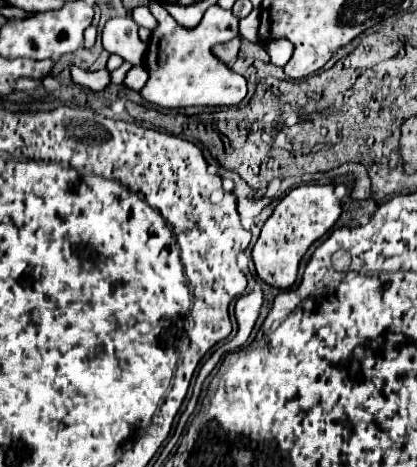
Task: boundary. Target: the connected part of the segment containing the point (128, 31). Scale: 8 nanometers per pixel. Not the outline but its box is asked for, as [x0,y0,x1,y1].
[103,17,147,65]

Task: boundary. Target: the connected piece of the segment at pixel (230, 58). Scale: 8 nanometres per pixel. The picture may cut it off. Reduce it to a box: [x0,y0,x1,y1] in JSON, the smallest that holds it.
[215,37,241,65]

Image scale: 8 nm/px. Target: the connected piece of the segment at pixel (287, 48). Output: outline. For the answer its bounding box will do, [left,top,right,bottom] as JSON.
[265,41,291,67]

